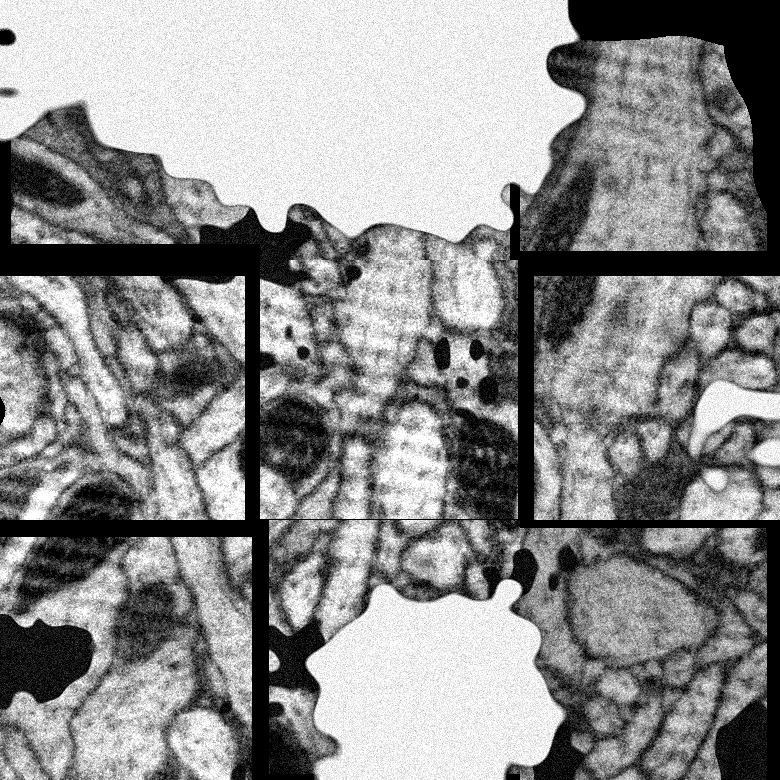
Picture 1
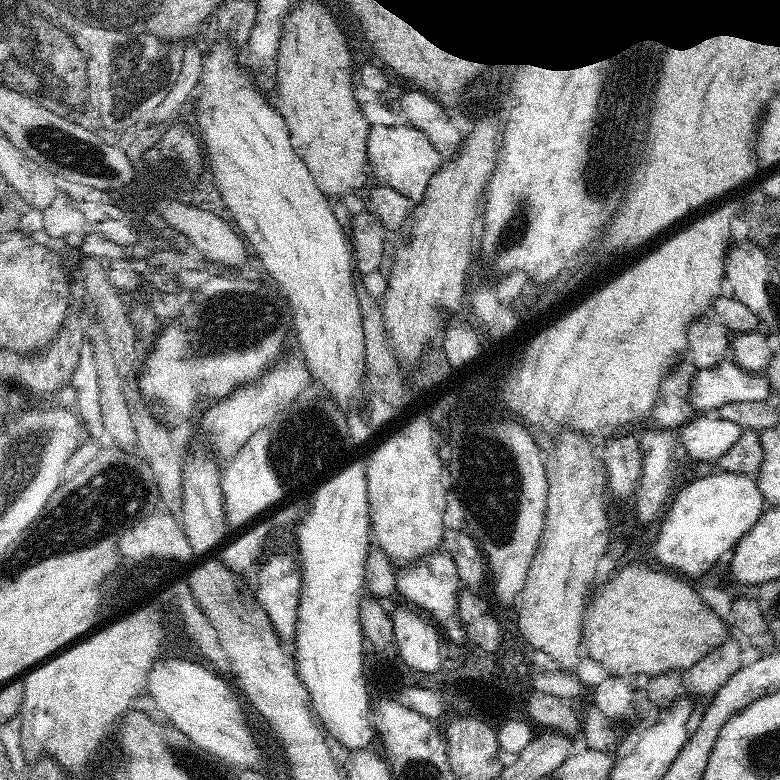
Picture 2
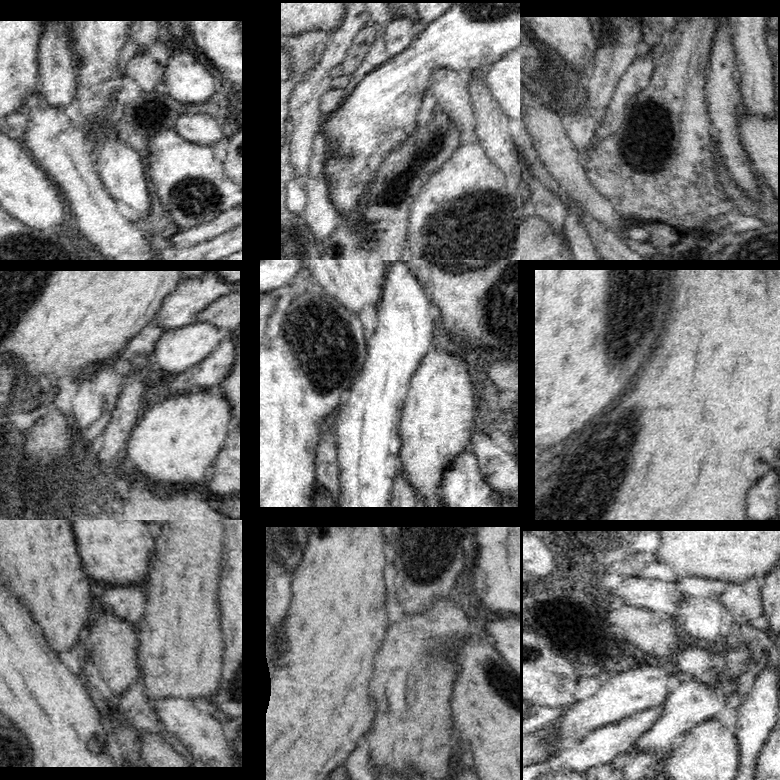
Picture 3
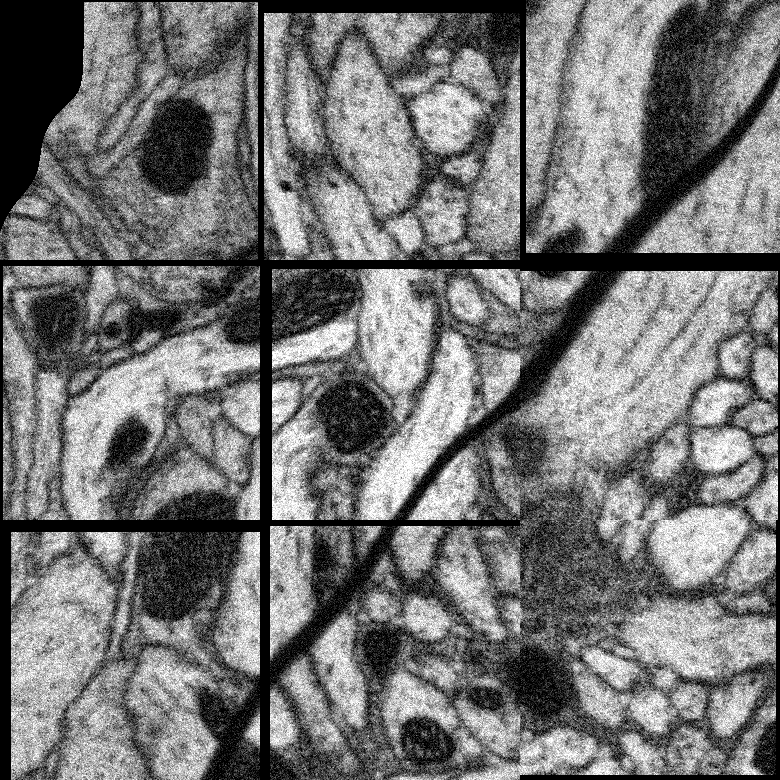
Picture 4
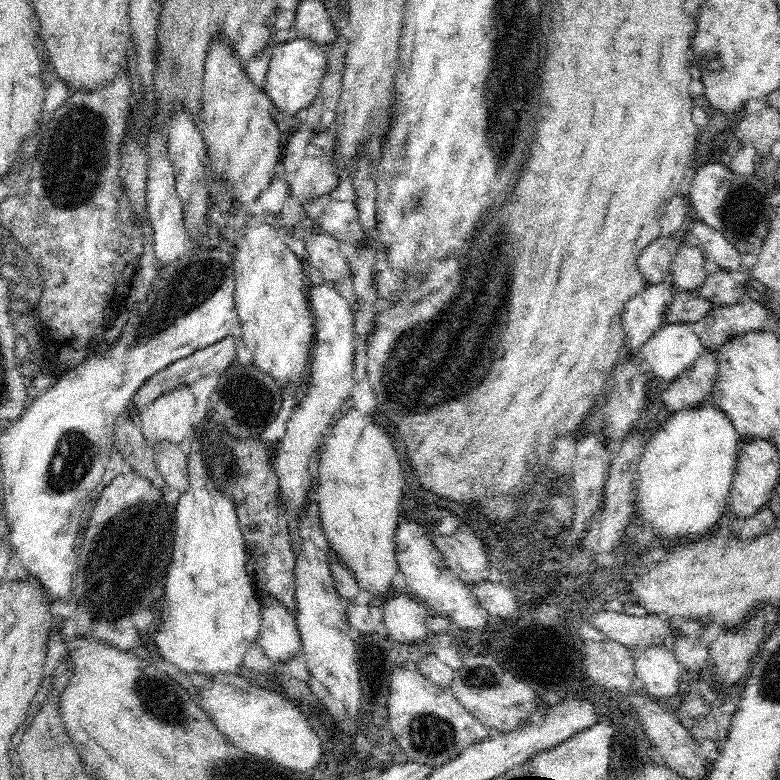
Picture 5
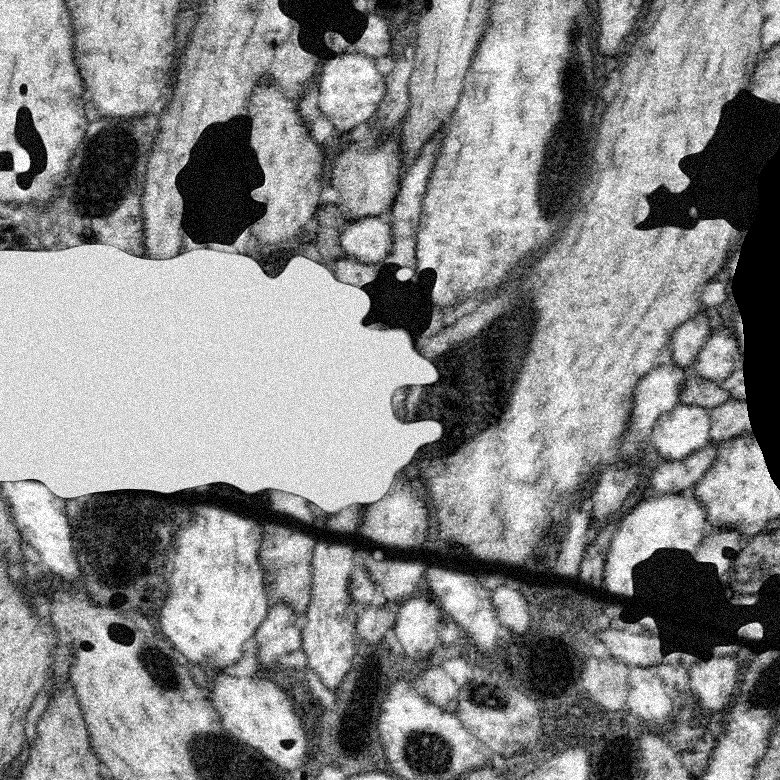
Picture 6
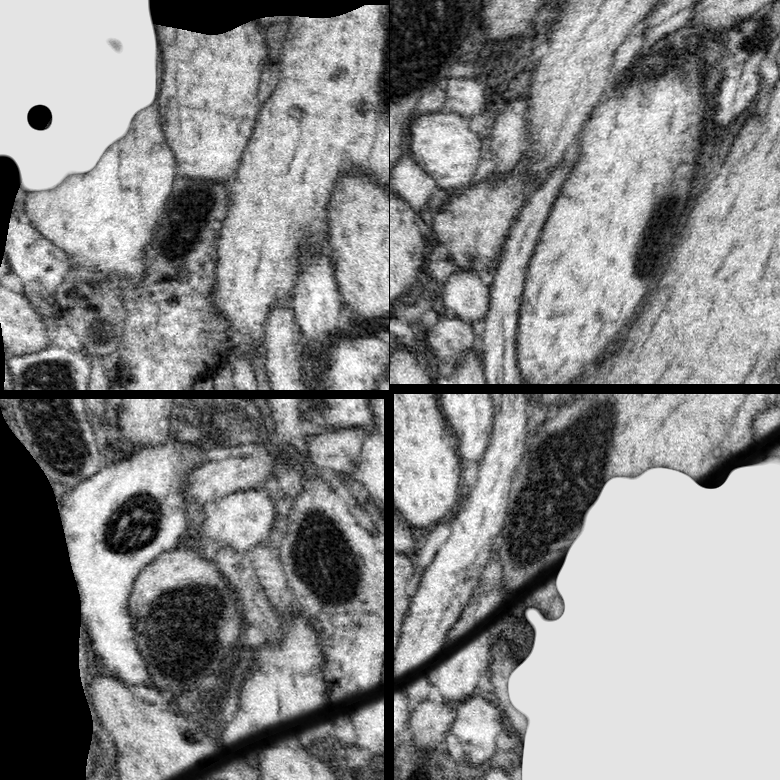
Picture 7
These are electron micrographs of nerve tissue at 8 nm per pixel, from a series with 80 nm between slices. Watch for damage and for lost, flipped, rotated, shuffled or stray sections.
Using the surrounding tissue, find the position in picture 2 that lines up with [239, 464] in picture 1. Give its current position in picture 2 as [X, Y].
[274, 452]

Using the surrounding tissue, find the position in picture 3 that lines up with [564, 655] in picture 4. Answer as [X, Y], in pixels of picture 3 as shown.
[613, 599]

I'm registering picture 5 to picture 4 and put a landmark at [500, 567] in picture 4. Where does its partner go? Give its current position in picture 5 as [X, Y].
[454, 545]

